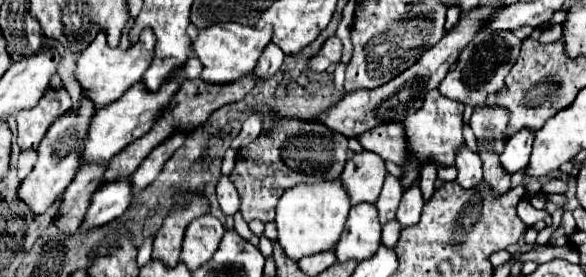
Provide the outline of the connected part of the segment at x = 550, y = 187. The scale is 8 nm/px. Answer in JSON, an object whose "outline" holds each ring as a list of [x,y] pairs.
{"outline":[[[550,178],[544,182],[544,188],[542,188],[542,194],[564,194],[568,190],[568,182],[562,180],[562,178]]]}

